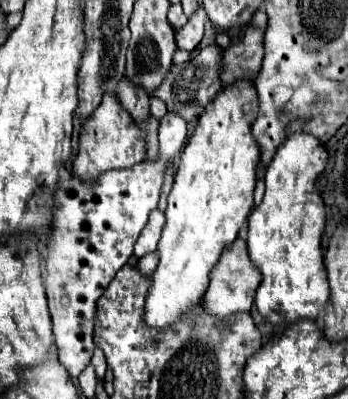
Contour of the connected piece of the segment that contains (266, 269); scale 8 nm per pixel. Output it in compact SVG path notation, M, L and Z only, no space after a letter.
M303 119L287 125L287 137L265 169L265 197L249 217L249 257L263 275L255 305L275 325L291 325L305 317L319 319L329 299L321 253L325 207L315 187L317 177L327 167L329 153L323 141L303 133L303 125Z

